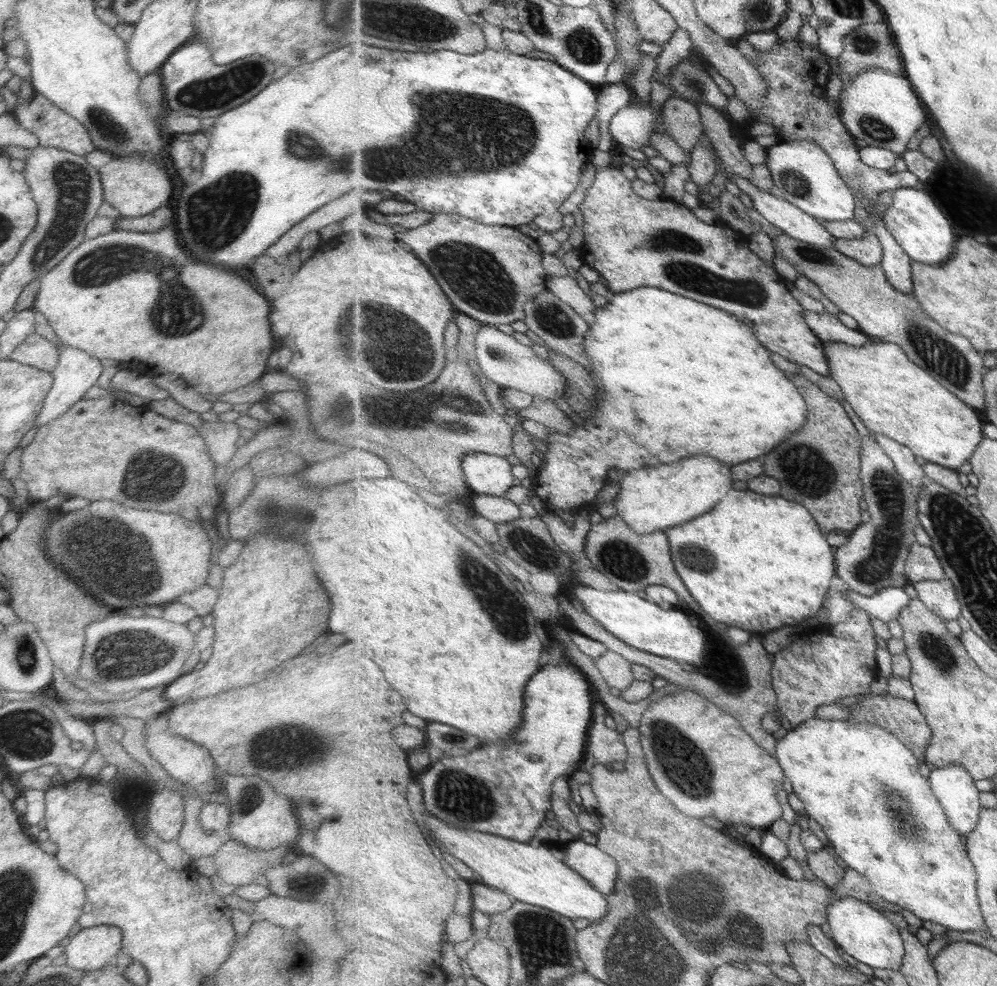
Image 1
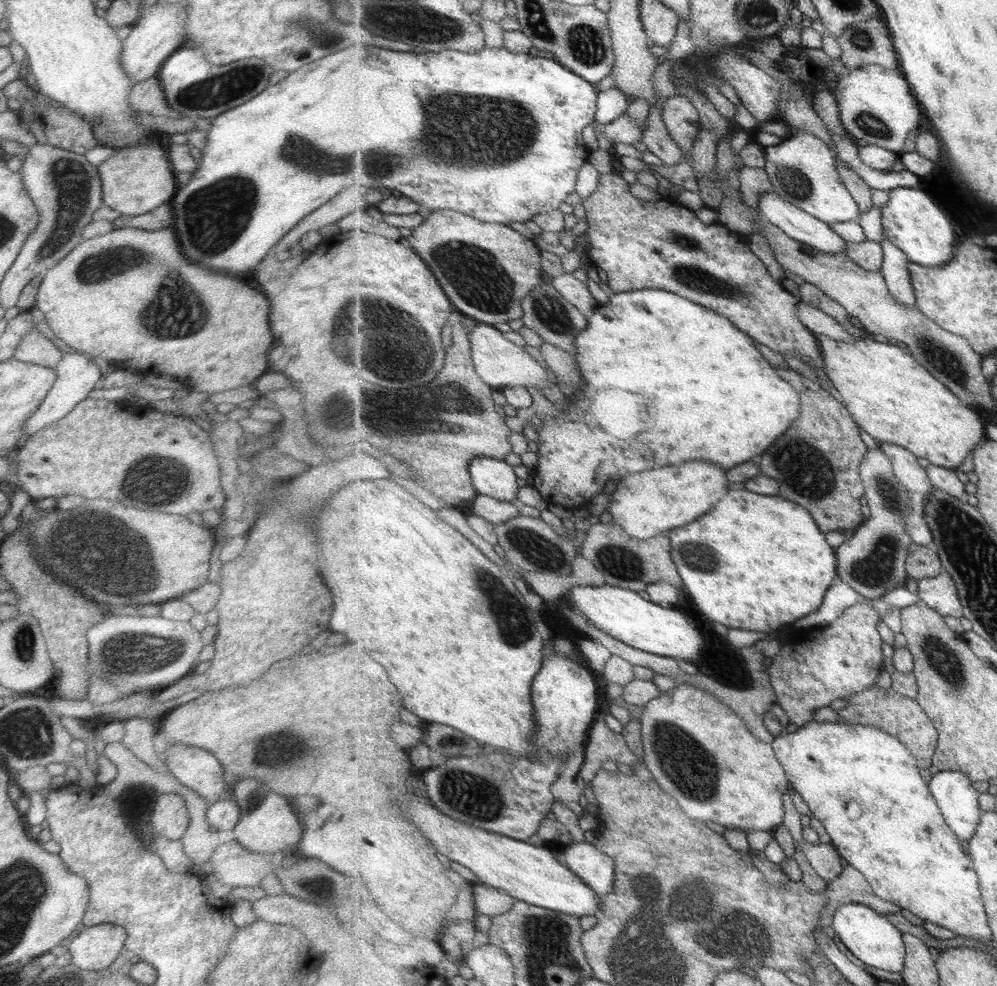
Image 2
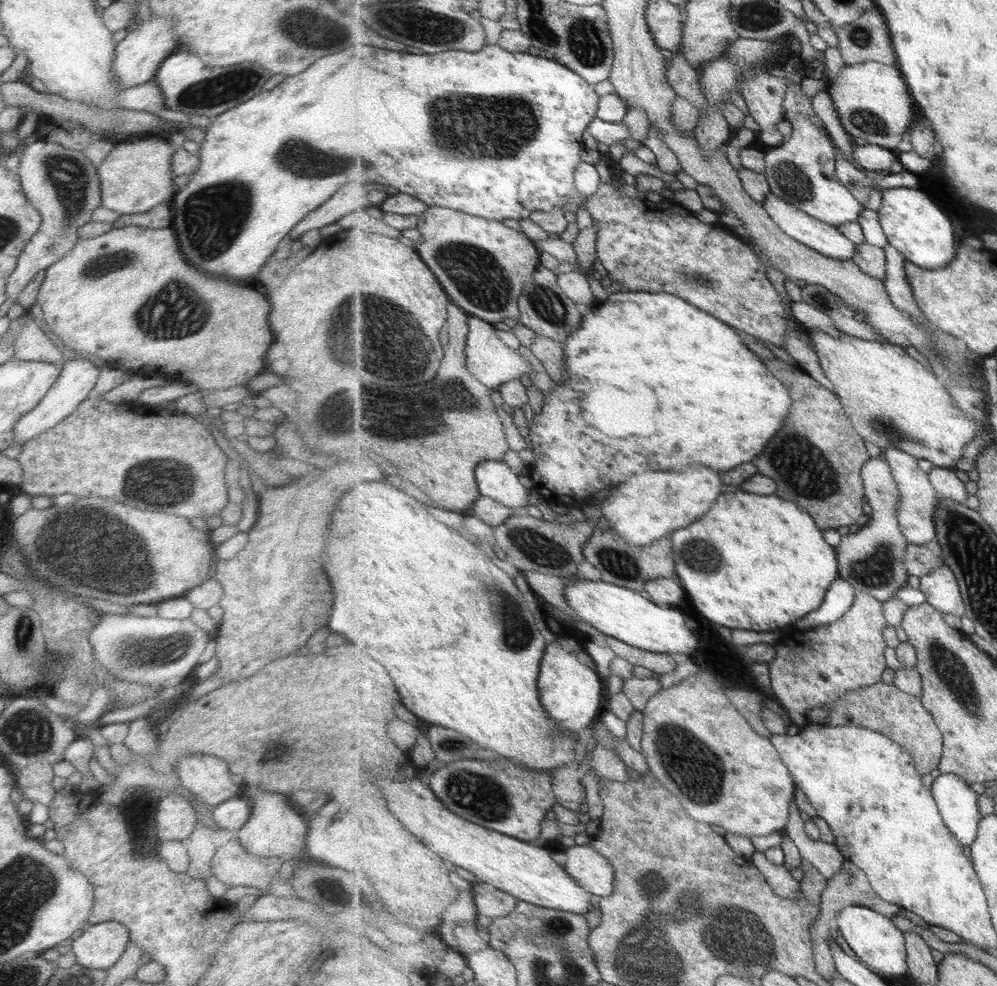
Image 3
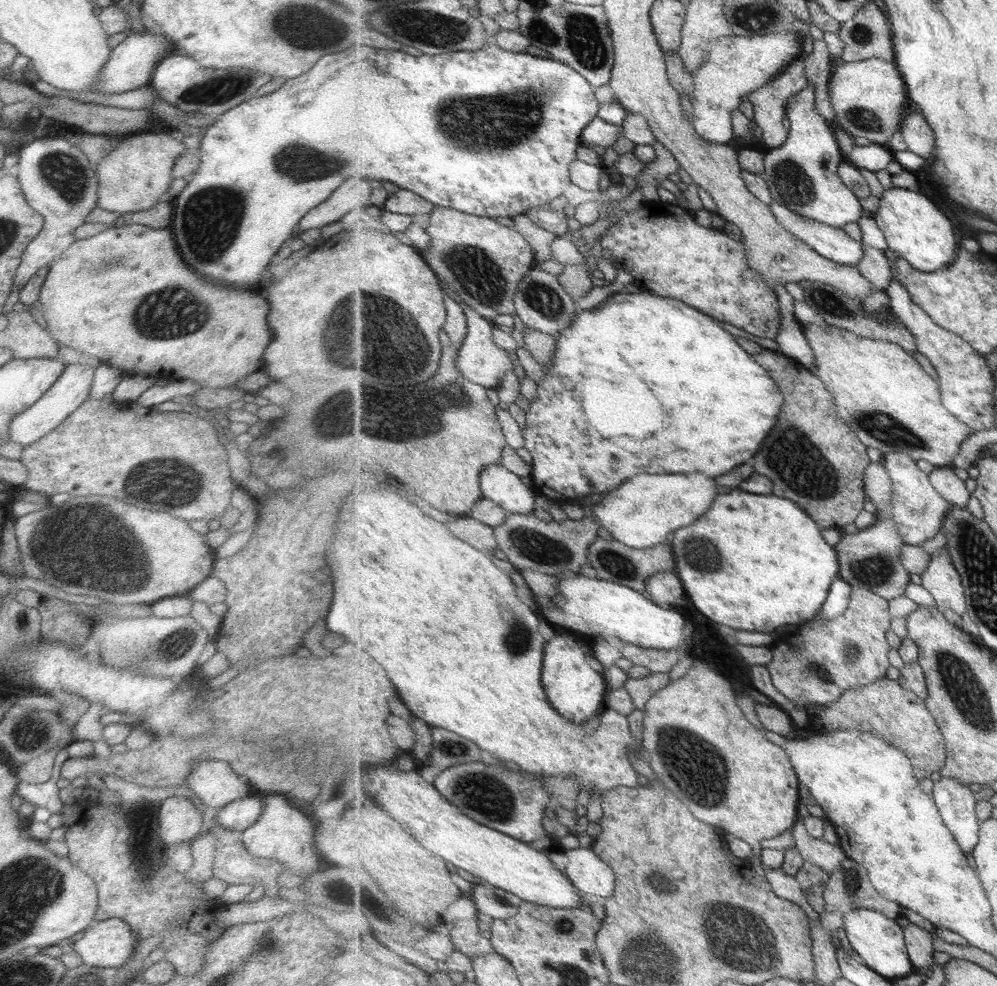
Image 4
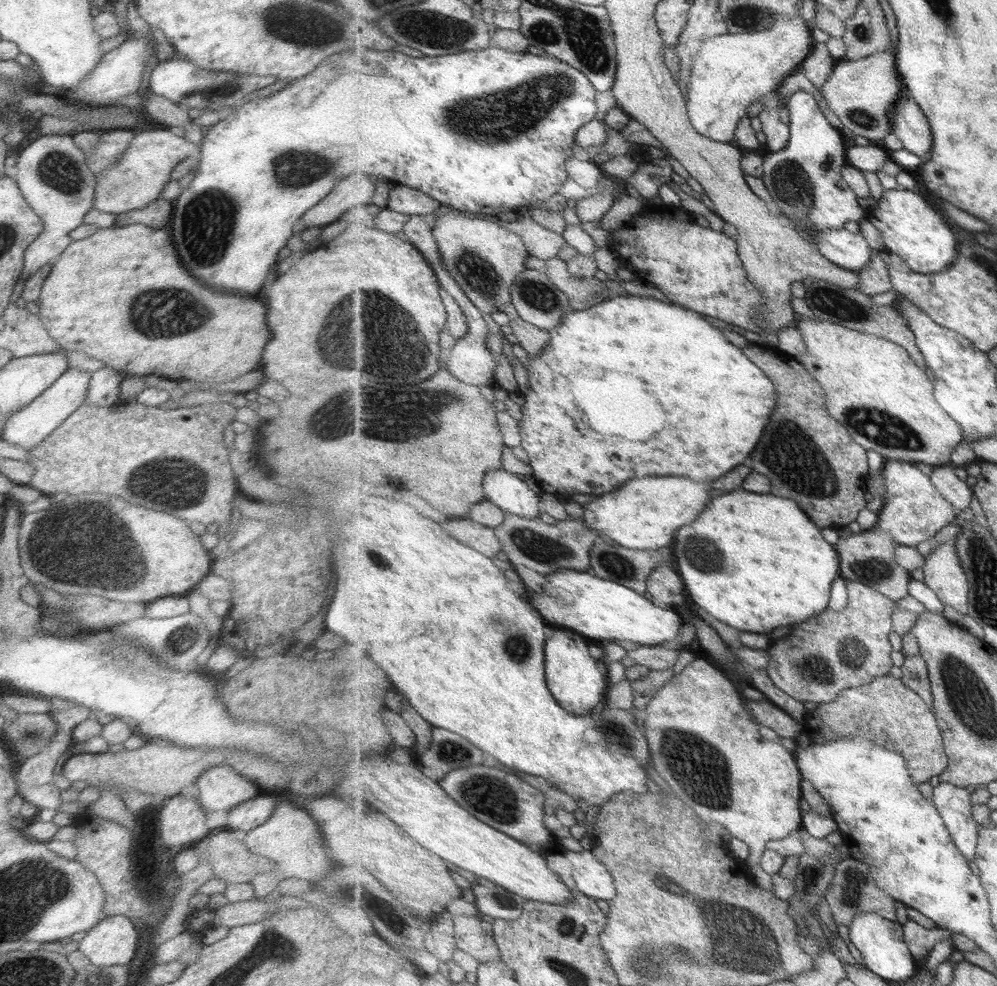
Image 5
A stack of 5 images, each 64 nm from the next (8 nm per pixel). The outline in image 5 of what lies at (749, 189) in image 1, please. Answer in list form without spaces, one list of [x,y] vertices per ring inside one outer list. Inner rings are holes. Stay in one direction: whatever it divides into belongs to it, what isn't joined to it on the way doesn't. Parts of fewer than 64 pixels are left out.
[[[846,228],[827,229],[819,230],[809,237],[825,258],[845,270],[859,273],[873,258],[873,248],[862,232],[853,233]]]

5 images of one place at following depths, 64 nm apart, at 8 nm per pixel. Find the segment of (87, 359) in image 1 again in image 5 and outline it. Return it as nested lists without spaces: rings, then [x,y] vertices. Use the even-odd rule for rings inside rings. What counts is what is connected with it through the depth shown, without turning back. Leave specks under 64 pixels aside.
[[[68,368],[49,388],[5,420],[1,430],[1,440],[21,446],[26,451],[37,446],[37,443],[53,433],[57,426],[60,426],[73,411],[76,411],[85,402],[90,374],[86,371]]]

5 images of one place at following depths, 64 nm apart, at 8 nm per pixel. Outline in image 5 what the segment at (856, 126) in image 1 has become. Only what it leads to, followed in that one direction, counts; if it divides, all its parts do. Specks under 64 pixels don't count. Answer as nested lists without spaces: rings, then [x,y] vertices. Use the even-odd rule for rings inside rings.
[[[893,48],[859,61],[839,61],[823,88],[823,97],[849,135],[863,136],[869,141],[883,140],[894,132],[893,113],[907,93],[905,81],[897,70],[897,53]]]

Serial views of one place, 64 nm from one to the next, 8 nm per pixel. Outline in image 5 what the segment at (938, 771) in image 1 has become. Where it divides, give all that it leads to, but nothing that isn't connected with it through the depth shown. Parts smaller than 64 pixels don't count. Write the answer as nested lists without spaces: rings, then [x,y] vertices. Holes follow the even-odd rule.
[[[940,782],[933,788],[931,799],[944,818],[953,842],[960,848],[968,862],[976,860],[981,824],[973,818],[974,804],[971,792],[953,782]]]

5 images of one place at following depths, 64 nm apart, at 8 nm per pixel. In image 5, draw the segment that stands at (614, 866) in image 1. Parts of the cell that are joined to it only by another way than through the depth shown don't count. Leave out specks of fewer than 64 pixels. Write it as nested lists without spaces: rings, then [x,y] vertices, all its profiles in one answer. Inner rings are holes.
[[[567,851],[564,855],[573,866],[572,876],[578,886],[576,891],[591,899],[606,902],[611,902],[616,898],[616,882],[612,872],[593,855],[592,851]]]

